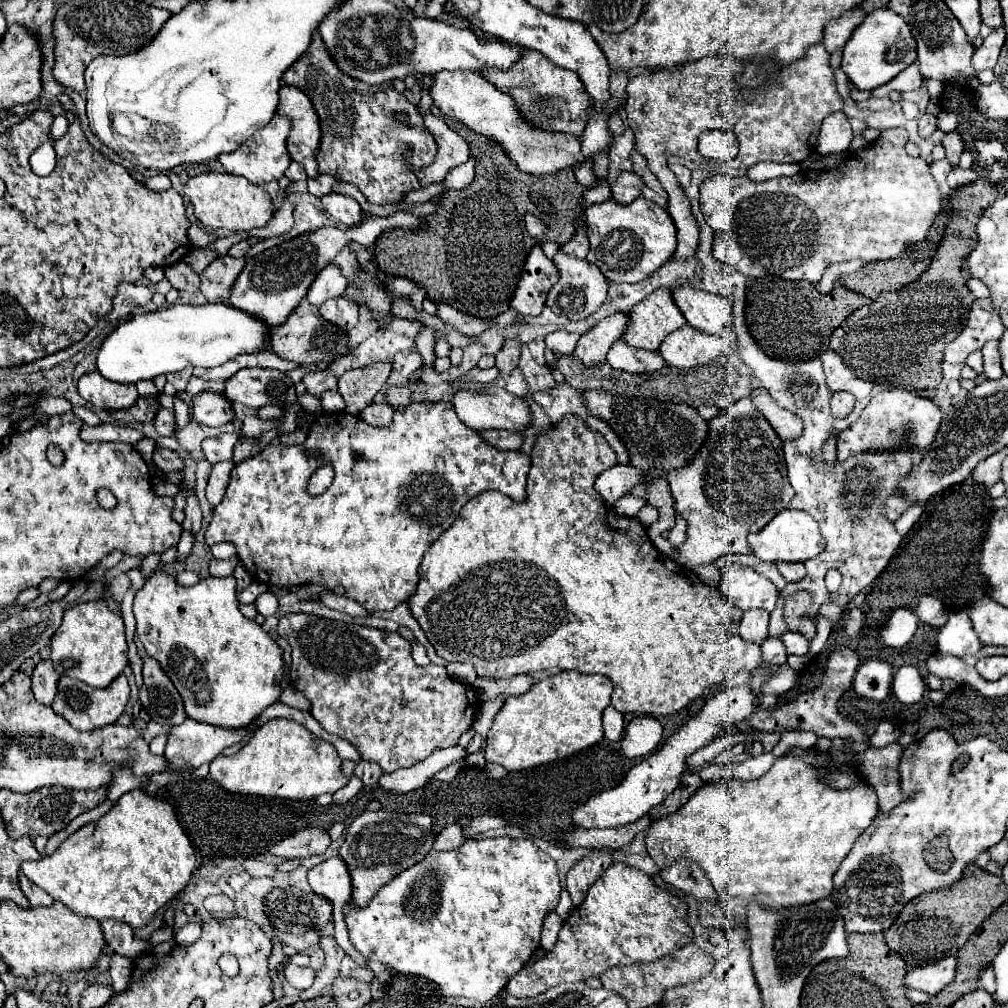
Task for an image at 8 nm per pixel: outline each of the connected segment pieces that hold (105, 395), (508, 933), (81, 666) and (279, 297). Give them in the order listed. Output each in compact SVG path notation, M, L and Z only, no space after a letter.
M96 369L86 371L78 379L78 393L90 405L100 409L128 409L138 401L136 385L116 385L112 381L104 381Z
M498 837L498 839L468 839L460 849L456 851L434 851L430 853L430 857L424 857L424 861L416 863L414 867L406 869L404 873L400 873L398 877L394 877L388 885L384 885L376 897L372 897L372 901L364 907L364 909L356 909L356 905L352 905L350 901L344 905L342 913L344 913L344 921L348 925L348 933L350 933L350 941L352 945L368 959L368 961L378 961L382 965L388 965L392 969L396 969L398 973L410 975L410 977L420 977L426 979L430 983L434 983L436 987L440 987L442 995L446 997L468 997L474 1001L490 1001L498 991L502 991L502 987L506 985L508 977L512 977L516 971L522 969L522 965L530 959L530 955L534 953L534 949L540 945L540 931L542 931L542 919L548 911L552 911L558 903L558 895L560 895L560 883L558 883L558 873L556 873L556 863L554 859L550 859L544 851L540 851L532 841L528 839L510 839L510 837Z
M88 601L86 611L82 603L64 611L64 621L54 633L52 661L60 675L80 679L92 687L108 687L128 665L128 643L124 633L124 621L108 609L104 601Z
M324 227L312 233L302 233L292 241L276 245L248 259L246 267L242 269L240 277L232 287L230 305L258 315L268 325L282 325L292 309L296 309L296 305L300 305L300 301L306 297L316 275L346 247L348 241L352 241L352 229L344 231L338 227Z

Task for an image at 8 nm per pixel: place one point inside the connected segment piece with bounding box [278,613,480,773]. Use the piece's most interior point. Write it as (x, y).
(363, 686)

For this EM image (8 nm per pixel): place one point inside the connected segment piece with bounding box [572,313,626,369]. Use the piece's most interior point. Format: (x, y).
(592, 347)

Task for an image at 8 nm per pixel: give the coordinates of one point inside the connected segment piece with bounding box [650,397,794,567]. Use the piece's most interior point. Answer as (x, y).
(737, 482)

